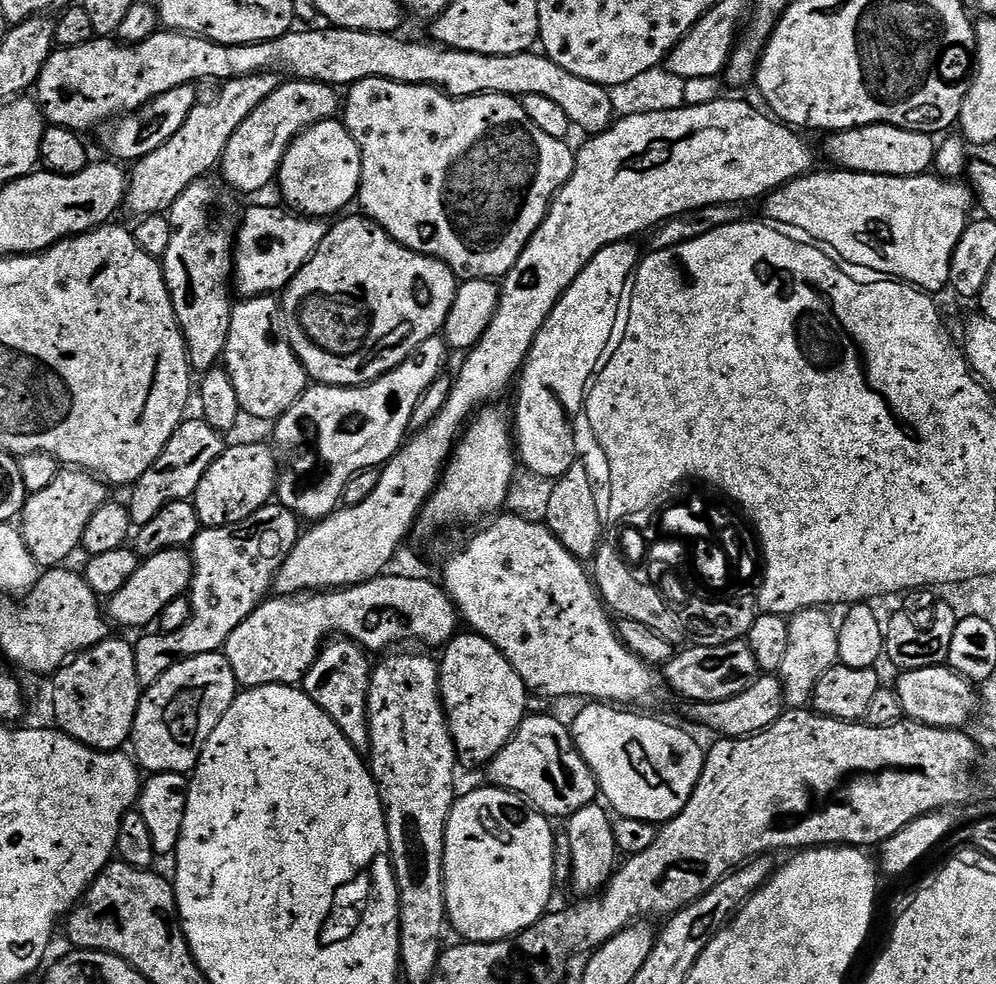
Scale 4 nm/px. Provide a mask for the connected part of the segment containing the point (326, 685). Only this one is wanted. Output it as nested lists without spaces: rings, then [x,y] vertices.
[[[336,638],[320,649],[320,656],[302,681],[306,695],[338,725],[357,750],[367,749],[372,742],[368,729],[368,691],[372,685],[373,665],[368,664],[368,659],[369,653],[359,644]]]

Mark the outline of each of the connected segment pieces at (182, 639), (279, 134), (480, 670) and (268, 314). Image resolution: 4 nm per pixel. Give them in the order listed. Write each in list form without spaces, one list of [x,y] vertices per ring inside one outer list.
[[[273,502],[240,524],[201,527],[190,545],[194,561],[190,589],[192,620],[186,621],[173,632],[164,632],[161,636],[144,636],[140,641],[135,641],[134,666],[138,670],[141,686],[158,682],[158,678],[162,678],[162,674],[166,674],[166,670],[173,668],[179,660],[189,660],[223,649],[230,634],[234,634],[241,622],[259,604],[264,603],[273,591],[282,562],[286,562],[290,550],[294,550],[300,541],[302,527],[299,523],[301,521],[295,512],[279,502]]]
[[[289,79],[280,83],[256,109],[234,130],[234,138],[226,142],[224,157],[218,165],[222,179],[237,193],[260,192],[280,174],[284,155],[304,129],[323,120],[331,120],[341,111],[342,96],[333,85],[320,84],[317,80]]]
[[[468,630],[457,634],[448,641],[443,649],[444,660],[439,661],[440,666],[440,696],[444,701],[444,710],[448,713],[448,725],[452,740],[456,743],[456,751],[461,761],[469,760],[472,764],[487,765],[489,760],[502,751],[514,736],[524,717],[529,715],[528,696],[530,690],[524,684],[524,679],[510,666],[510,662],[484,636],[477,636]]]
[[[272,294],[249,296],[233,307],[222,364],[234,382],[241,413],[256,420],[279,420],[310,386],[308,371],[297,358],[292,339],[288,337],[281,301]]]

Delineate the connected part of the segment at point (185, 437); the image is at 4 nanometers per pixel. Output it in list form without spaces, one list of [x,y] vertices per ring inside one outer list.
[[[202,418],[184,419],[178,430],[174,430],[170,442],[166,442],[164,452],[156,459],[154,466],[150,466],[150,470],[146,470],[146,474],[142,474],[142,478],[131,485],[132,497],[126,500],[126,507],[132,515],[133,525],[141,526],[150,522],[168,503],[191,501],[206,470],[210,470],[210,466],[223,454],[226,447],[224,440],[222,433]]]

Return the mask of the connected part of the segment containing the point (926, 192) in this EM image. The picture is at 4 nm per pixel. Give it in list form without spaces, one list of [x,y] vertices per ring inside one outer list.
[[[813,170],[769,192],[762,200],[763,219],[805,232],[800,234],[831,250],[845,265],[869,268],[876,272],[872,274],[895,278],[929,294],[947,289],[954,246],[968,229],[972,208],[974,212],[971,187],[935,174],[879,176],[831,171]]]

